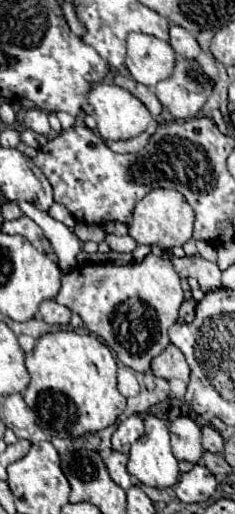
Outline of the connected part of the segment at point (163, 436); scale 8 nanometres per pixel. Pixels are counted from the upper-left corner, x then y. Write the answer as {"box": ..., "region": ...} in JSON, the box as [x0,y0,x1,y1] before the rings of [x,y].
{"box":[127,417,179,487],"region":[[[145,417],[145,433],[131,445],[127,471],[149,487],[173,487],[179,477],[169,445],[169,427],[159,417]]]}

